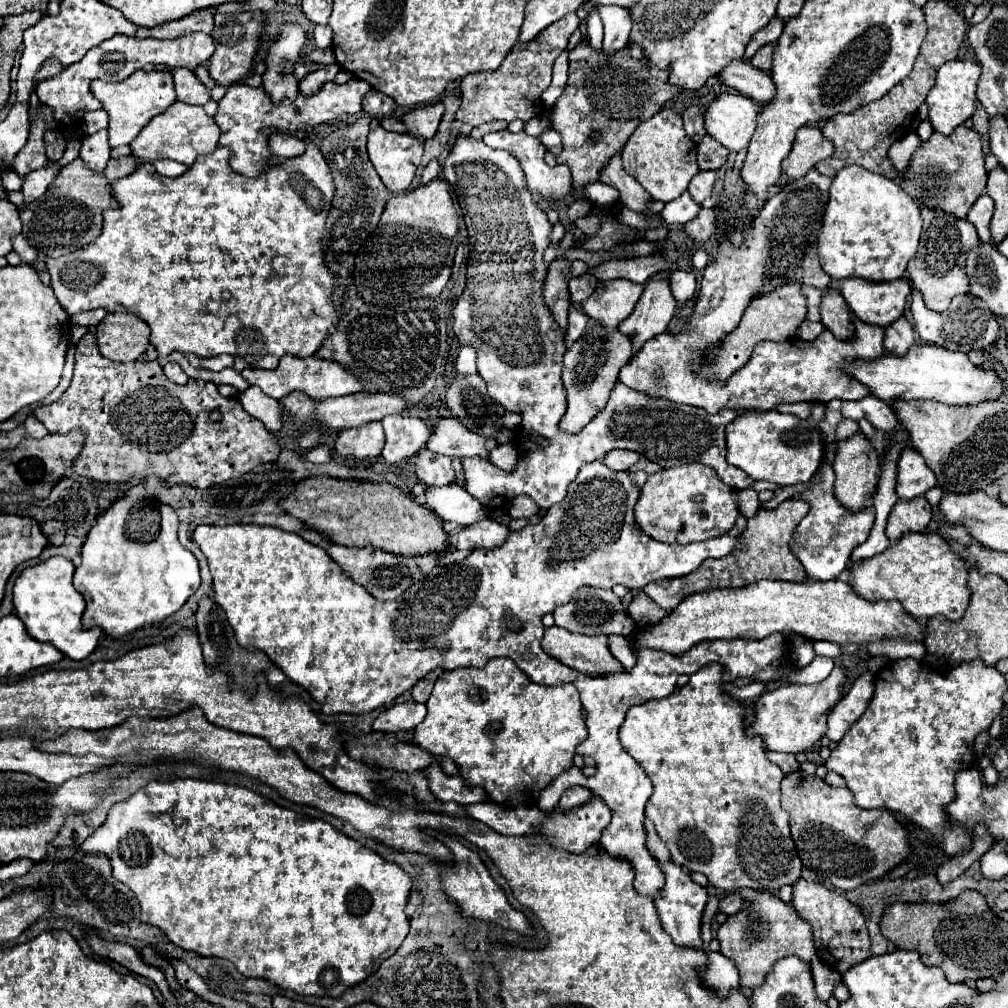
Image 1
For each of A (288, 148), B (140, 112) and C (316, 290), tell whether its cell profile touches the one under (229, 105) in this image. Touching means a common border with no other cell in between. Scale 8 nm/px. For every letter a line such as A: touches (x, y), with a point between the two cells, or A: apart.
A: touches (270, 145)
B: apart
C: touches (239, 172)

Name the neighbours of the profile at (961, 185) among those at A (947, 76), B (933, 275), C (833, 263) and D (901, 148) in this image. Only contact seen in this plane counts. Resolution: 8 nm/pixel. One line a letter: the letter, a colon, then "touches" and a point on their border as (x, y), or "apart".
A: touches (949, 134)
B: touches (943, 210)
C: touches (907, 193)
D: touches (912, 157)

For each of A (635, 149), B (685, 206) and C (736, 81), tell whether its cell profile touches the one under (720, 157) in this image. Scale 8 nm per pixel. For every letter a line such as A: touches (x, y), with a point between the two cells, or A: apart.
A: touches (696, 157)
B: apart
C: apart

